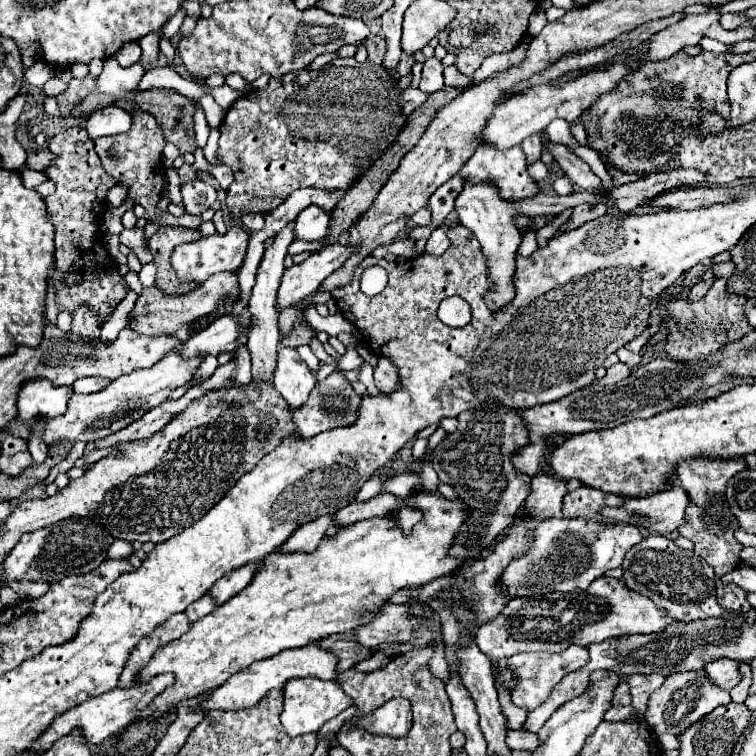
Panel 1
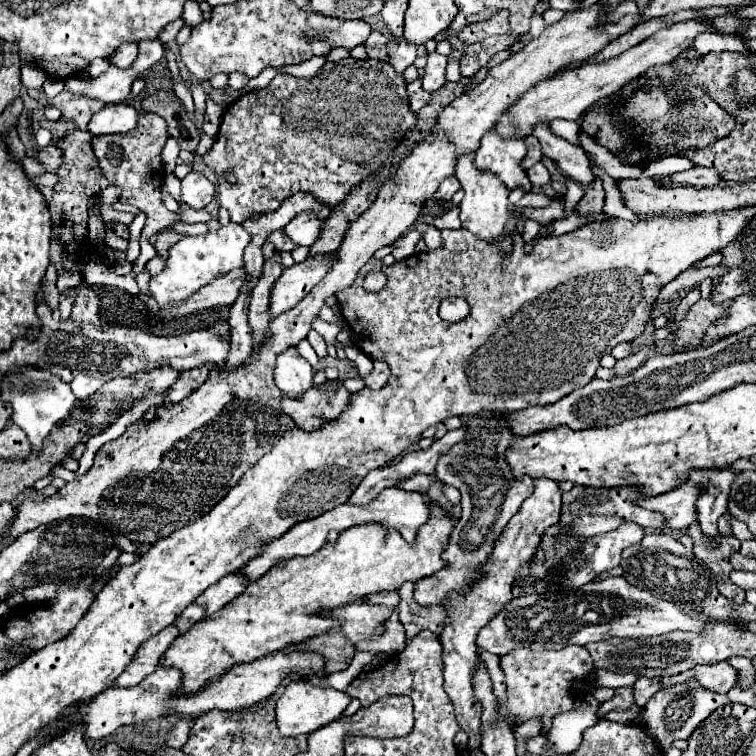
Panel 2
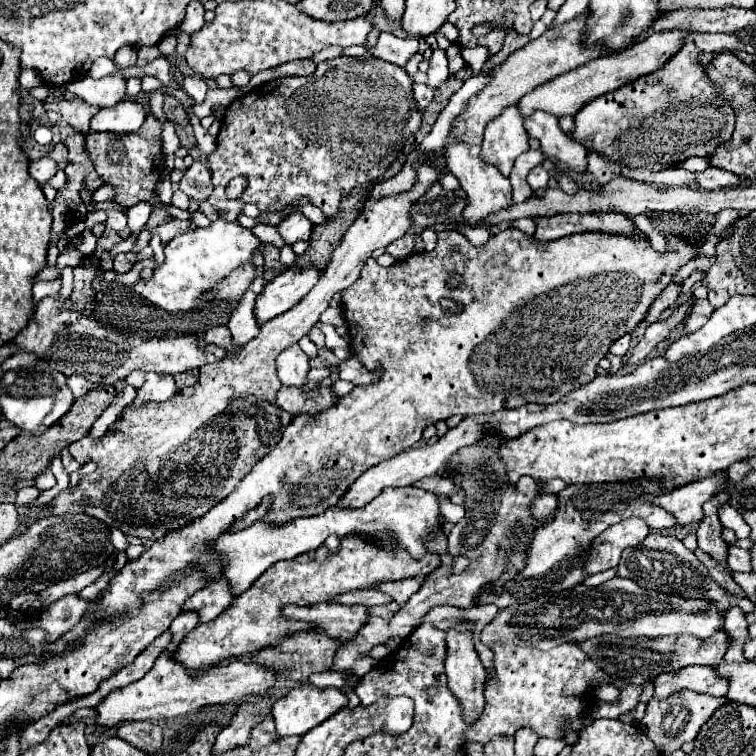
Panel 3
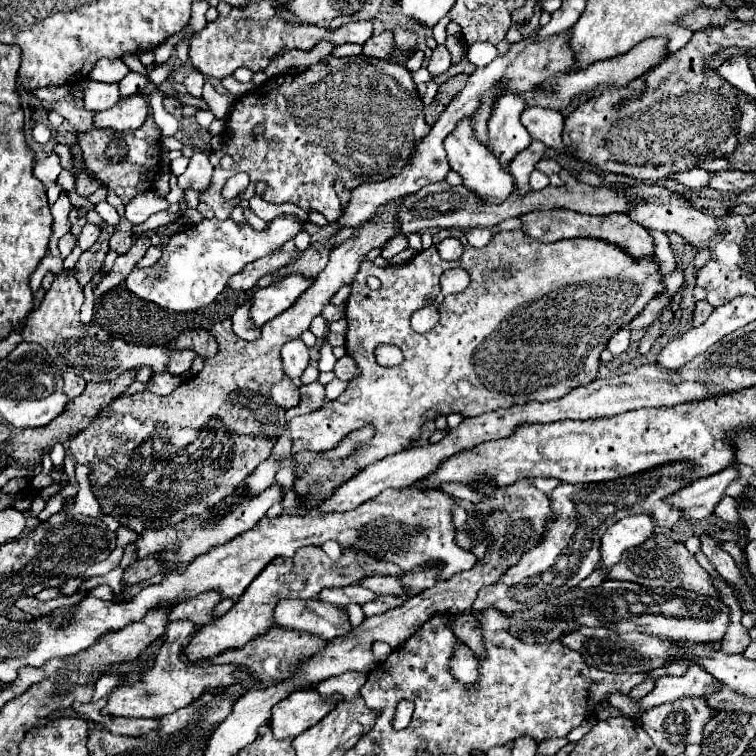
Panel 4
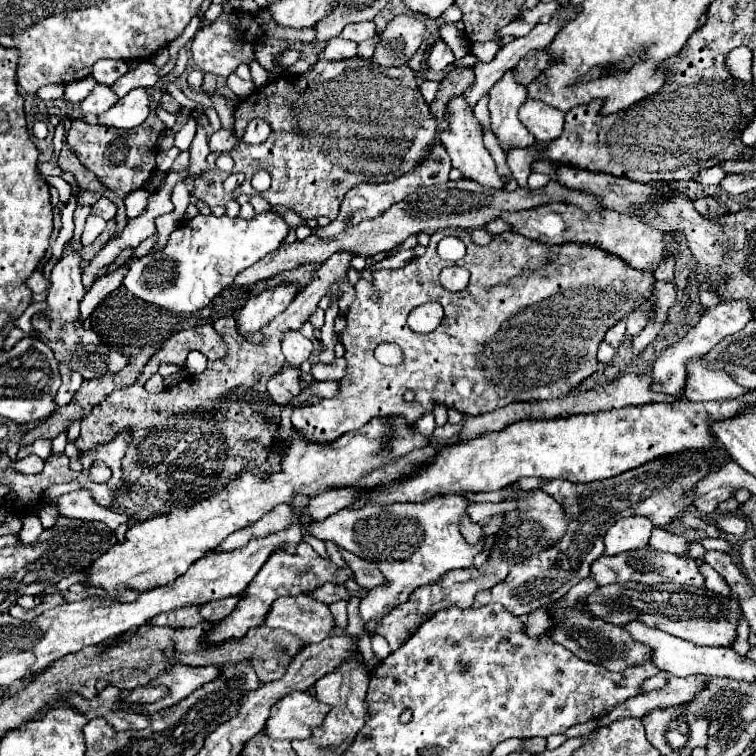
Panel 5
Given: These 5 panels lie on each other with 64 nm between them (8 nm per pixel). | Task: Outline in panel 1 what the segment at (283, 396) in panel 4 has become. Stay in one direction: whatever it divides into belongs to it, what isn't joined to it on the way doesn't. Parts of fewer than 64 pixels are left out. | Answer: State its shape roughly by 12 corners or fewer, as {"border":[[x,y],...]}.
{"border":[[340,370],[292,410],[304,438],[352,424],[362,396]]}

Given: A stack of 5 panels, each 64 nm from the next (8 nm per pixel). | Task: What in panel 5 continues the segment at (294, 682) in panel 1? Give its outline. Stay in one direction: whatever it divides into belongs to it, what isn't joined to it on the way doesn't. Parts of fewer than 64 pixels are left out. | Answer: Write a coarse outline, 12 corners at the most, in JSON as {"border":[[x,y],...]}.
{"border":[[308,692],[272,708],[264,734],[308,738],[330,708]]}

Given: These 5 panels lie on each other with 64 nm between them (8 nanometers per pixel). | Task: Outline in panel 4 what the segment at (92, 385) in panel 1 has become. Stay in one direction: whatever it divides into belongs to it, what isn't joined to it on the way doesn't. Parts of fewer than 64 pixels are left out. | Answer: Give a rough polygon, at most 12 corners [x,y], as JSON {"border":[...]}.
{"border":[[62,374],[66,396],[72,400],[82,394],[86,380],[70,374]]}

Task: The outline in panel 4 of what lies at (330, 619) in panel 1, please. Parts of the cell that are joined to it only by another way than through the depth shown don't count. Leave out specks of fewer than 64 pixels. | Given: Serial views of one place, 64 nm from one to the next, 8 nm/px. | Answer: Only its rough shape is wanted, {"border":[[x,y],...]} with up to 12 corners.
{"border":[[318,546],[272,560],[232,612],[190,636],[196,664],[242,648],[276,626],[282,598],[310,600],[368,576],[402,576],[396,564]]}

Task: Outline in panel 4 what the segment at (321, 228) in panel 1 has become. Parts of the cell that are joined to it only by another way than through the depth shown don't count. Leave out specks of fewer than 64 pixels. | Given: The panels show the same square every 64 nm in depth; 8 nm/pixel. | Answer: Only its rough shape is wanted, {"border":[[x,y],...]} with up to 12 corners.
{"border":[[204,220],[134,268],[130,292],[166,310],[208,306],[246,264],[282,248],[304,222],[256,232]]}

